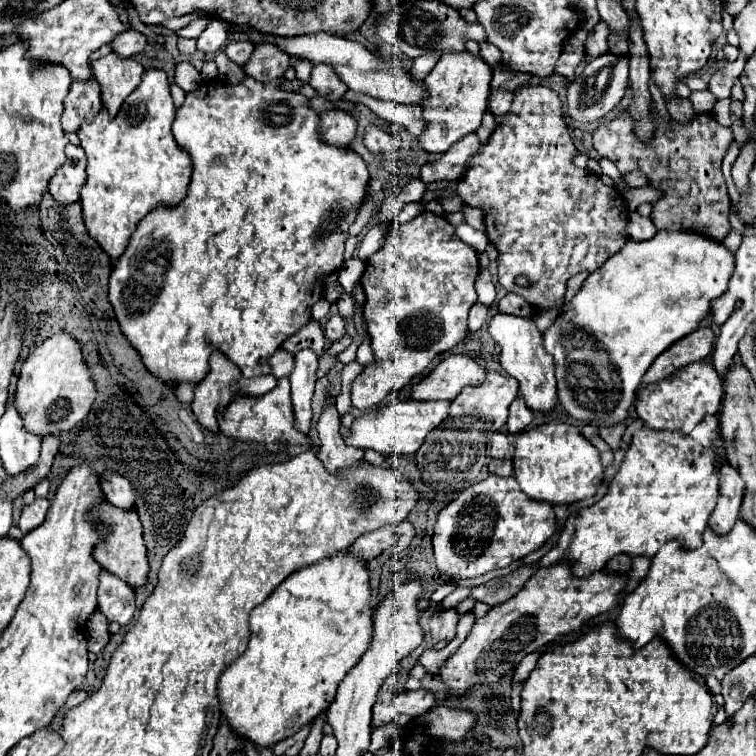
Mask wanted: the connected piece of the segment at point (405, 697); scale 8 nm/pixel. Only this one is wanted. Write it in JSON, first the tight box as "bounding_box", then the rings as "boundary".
{"bounding_box":[394,688,434,716],"boundary":[[[426,688],[420,690],[408,690],[408,692],[398,692],[394,696],[394,708],[398,714],[406,716],[422,716],[434,706],[434,694]]]}

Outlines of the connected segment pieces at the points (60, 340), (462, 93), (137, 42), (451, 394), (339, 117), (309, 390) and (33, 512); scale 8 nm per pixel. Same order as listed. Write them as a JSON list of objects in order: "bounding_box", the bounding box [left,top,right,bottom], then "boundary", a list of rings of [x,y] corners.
[{"bounding_box":[16,332,96,436],"boundary":[[[58,332],[42,342],[22,364],[16,386],[16,408],[24,418],[24,428],[38,436],[60,434],[74,428],[92,408],[96,386],[82,356],[80,342],[68,332]]]},{"bounding_box":[420,52,492,152],"boundary":[[[448,52],[442,54],[424,80],[428,82],[430,98],[428,102],[422,102],[426,130],[420,136],[420,144],[428,152],[446,152],[456,140],[478,130],[488,108],[492,66],[482,56],[470,52]]]},{"bounding_box":[112,30,148,58],"boundary":[[[126,30],[124,34],[120,34],[120,38],[112,40],[112,48],[116,54],[130,58],[132,54],[140,54],[144,48],[148,46],[148,36],[138,32],[138,30]]]},{"bounding_box":[412,354,486,400],"boundary":[[[452,354],[444,358],[420,384],[412,386],[414,400],[454,400],[464,386],[480,386],[486,380],[486,368],[478,366],[478,362],[470,354]]]},{"bounding_box":[320,110,358,146],"boundary":[[[332,110],[320,114],[320,134],[324,136],[324,142],[336,144],[336,146],[348,146],[358,130],[358,122],[352,114],[344,110]]]},{"bounding_box":[290,350,318,434],"boundary":[[[300,350],[294,354],[294,370],[290,374],[294,426],[298,432],[308,434],[312,428],[312,394],[316,384],[318,356],[312,350]]]},{"bounding_box":[20,498,50,534],"boundary":[[[36,498],[32,504],[24,506],[22,516],[20,516],[20,530],[26,534],[30,530],[34,530],[36,526],[40,526],[46,518],[46,512],[50,508],[50,500],[48,498]]]}]

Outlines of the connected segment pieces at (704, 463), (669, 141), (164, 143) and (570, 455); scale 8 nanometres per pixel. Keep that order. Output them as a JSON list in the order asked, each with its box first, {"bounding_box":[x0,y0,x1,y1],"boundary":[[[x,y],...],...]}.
[{"bounding_box":[564,416,724,576],"boundary":[[[706,416],[690,434],[638,430],[604,498],[578,514],[580,522],[564,556],[574,560],[574,574],[588,576],[602,570],[620,552],[652,558],[658,544],[672,538],[680,538],[686,548],[698,548],[720,496],[718,478],[724,462],[724,438],[716,416]]]},{"bounding_box":[592,104,734,240],"boundary":[[[650,104],[650,120],[654,124],[654,134],[648,142],[642,142],[636,136],[636,122],[630,110],[622,110],[618,118],[600,124],[592,132],[594,150],[598,152],[598,156],[610,158],[622,174],[640,170],[648,176],[648,186],[662,192],[660,200],[652,204],[650,214],[658,230],[688,228],[700,230],[716,240],[724,240],[724,236],[730,232],[730,198],[720,164],[734,138],[732,130],[720,126],[712,112],[696,114],[694,120],[686,124],[680,124],[676,120],[664,122],[654,104]]]},{"bounding_box":[78,68,192,258],"boundary":[[[150,68],[142,74],[140,86],[126,98],[114,118],[102,108],[94,116],[94,122],[84,122],[78,130],[80,146],[88,158],[88,176],[80,194],[84,224],[88,234],[92,234],[112,258],[118,258],[126,250],[136,224],[154,206],[176,204],[188,190],[192,158],[172,136],[174,112],[176,106],[170,96],[166,72]]]},{"bounding_box":[514,422,604,504],"boundary":[[[548,422],[522,432],[516,438],[514,476],[522,492],[532,500],[552,504],[572,504],[596,494],[604,480],[604,466],[598,448],[580,432],[578,426],[566,422]]]}]

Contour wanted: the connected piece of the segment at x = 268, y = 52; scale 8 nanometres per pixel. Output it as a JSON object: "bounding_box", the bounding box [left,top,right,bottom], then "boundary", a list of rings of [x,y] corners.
{"bounding_box":[244,42,290,82],"boundary":[[[262,42],[262,44],[254,44],[254,52],[250,60],[244,64],[244,72],[254,80],[268,82],[284,76],[288,64],[290,64],[288,54],[284,54],[276,44]]]}

